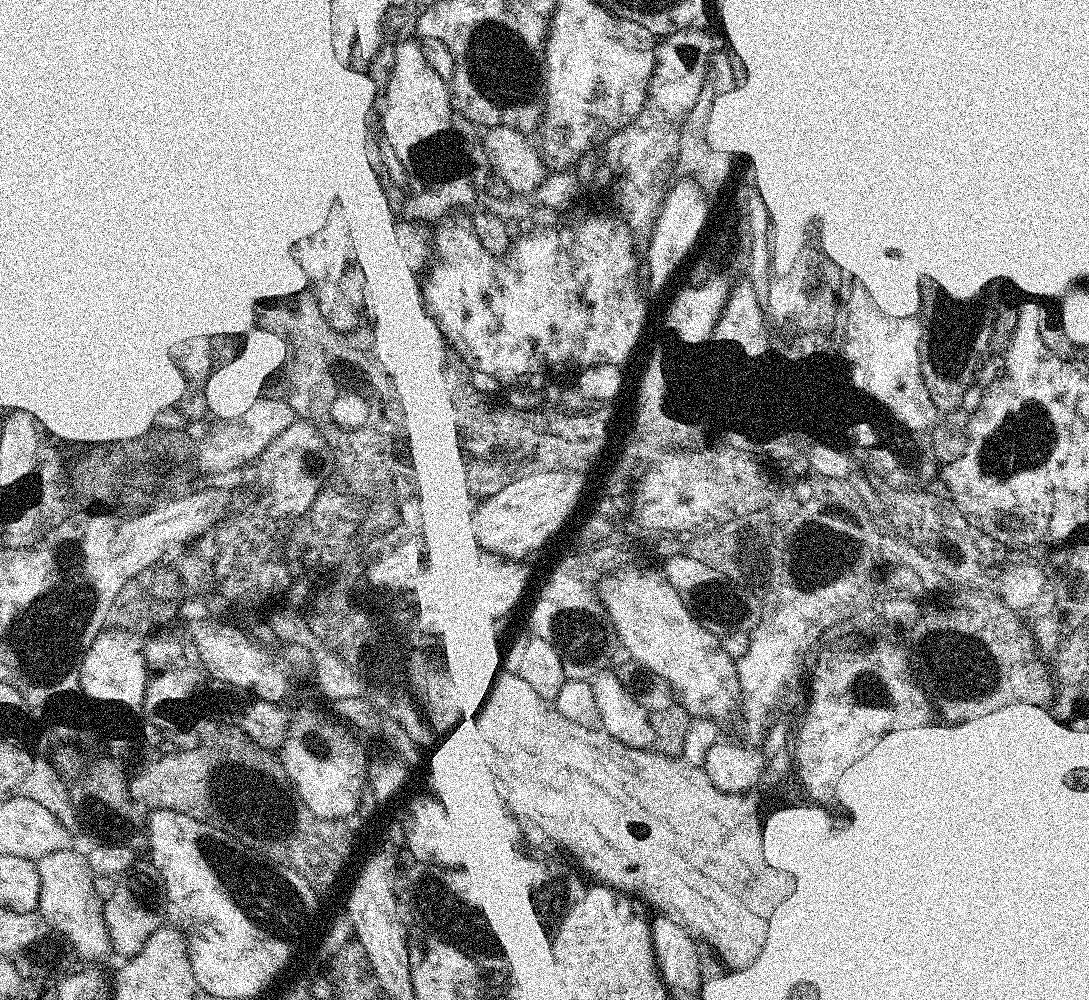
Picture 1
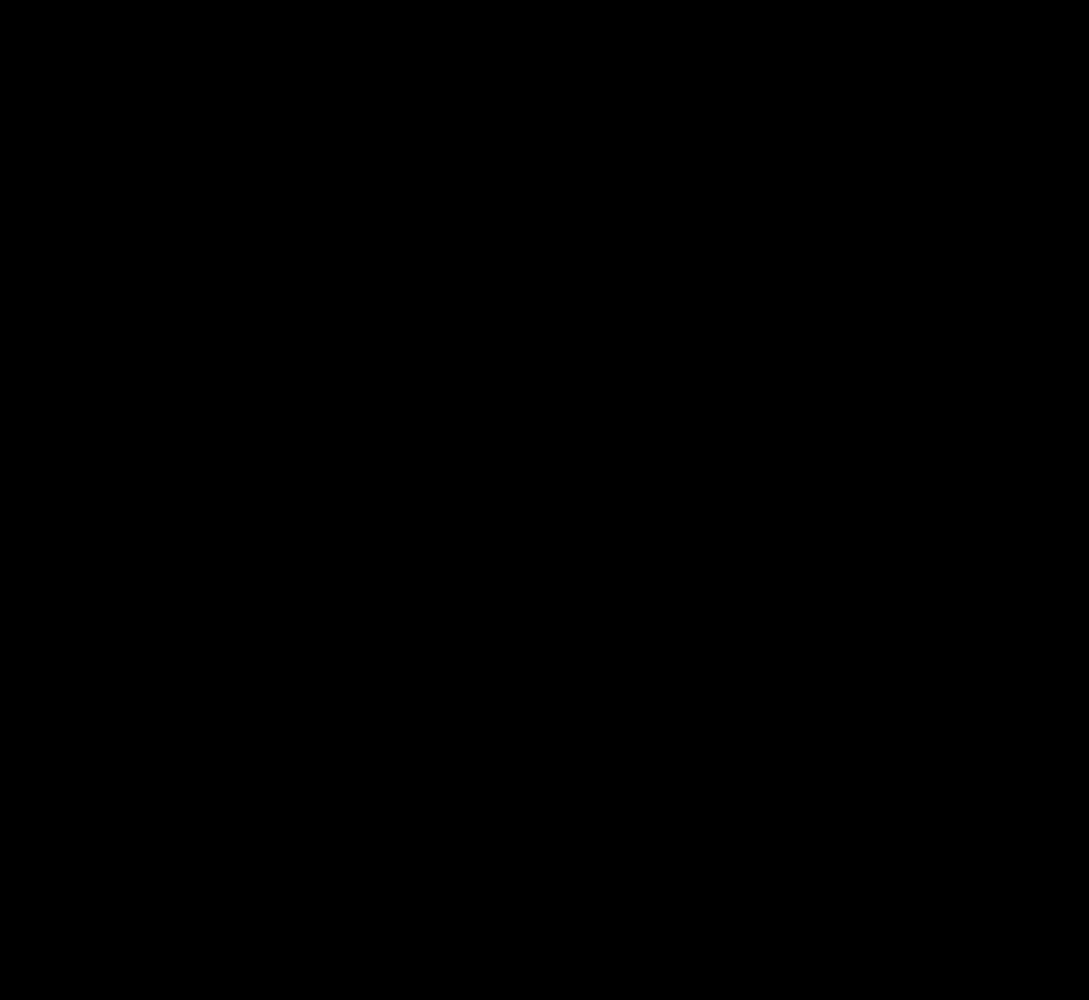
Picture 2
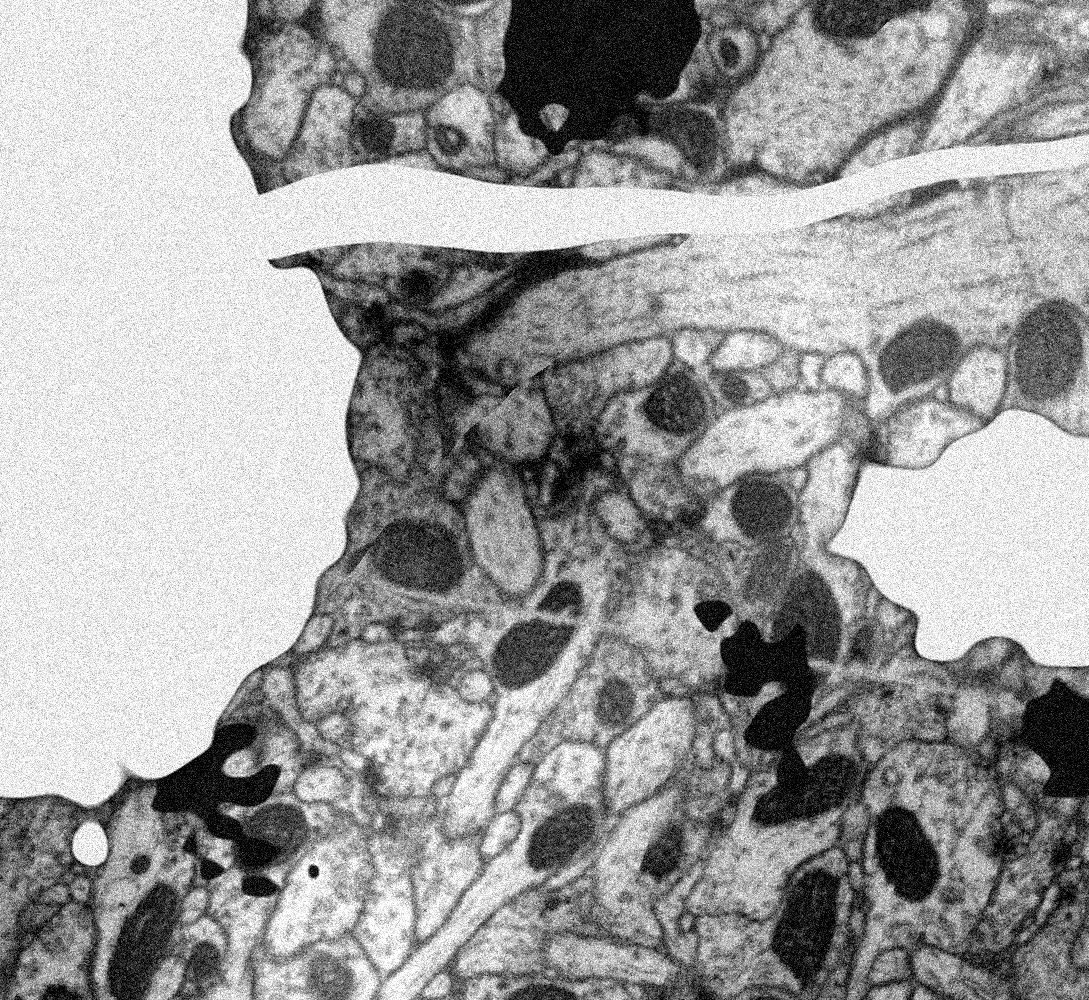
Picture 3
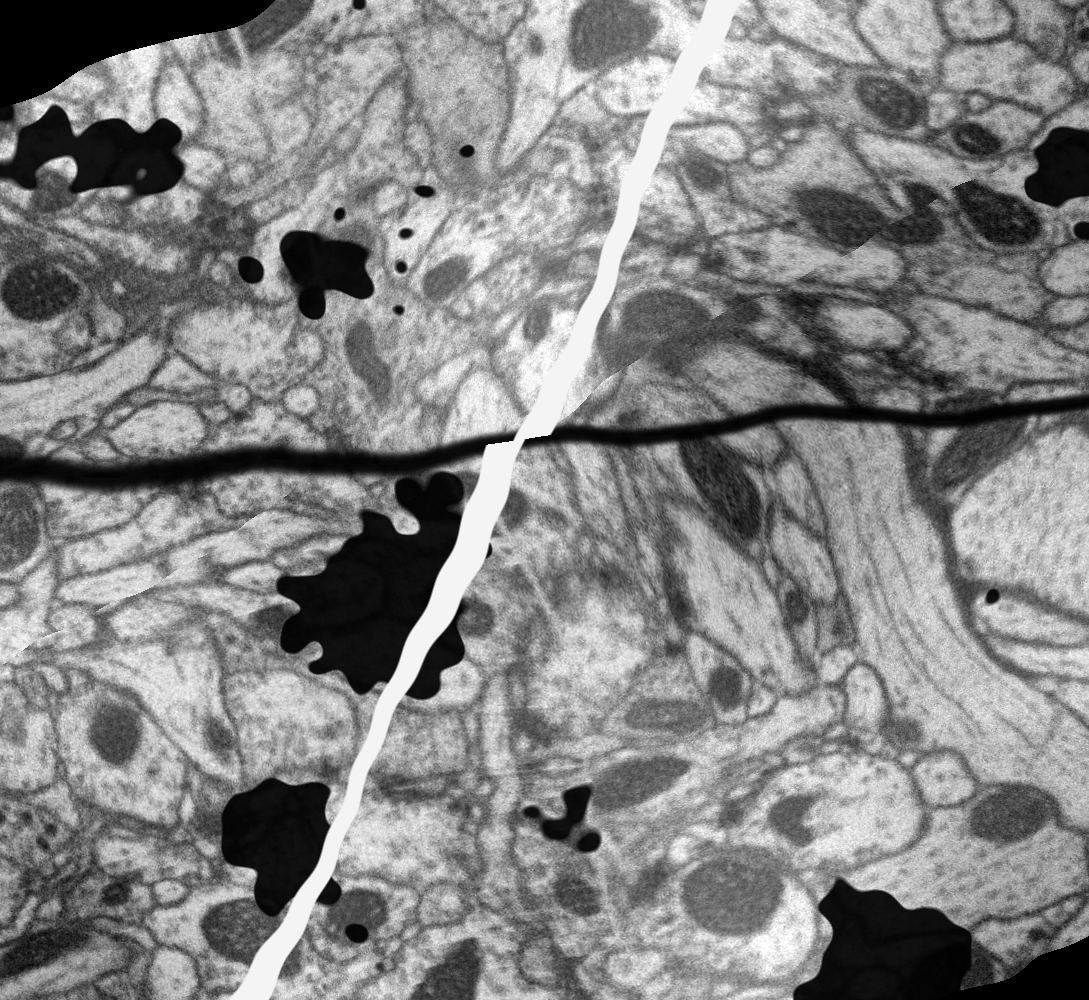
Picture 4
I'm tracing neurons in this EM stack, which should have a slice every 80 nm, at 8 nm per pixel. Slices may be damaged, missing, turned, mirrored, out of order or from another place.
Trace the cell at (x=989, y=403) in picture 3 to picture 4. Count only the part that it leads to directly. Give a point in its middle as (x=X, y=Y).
(x=943, y=778)

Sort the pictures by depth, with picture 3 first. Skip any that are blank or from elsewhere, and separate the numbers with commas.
3, 1, 4

